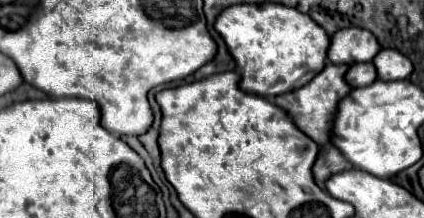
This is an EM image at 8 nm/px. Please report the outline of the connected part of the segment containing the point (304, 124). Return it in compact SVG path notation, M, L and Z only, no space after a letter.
M327 63L325 69L313 77L313 81L309 81L305 87L289 91L285 95L277 95L273 101L283 107L291 119L295 121L295 125L307 133L317 145L325 145L331 139L331 127L333 127L333 119L337 115L337 105L343 97L347 97L351 93L351 85L345 81L345 73L349 71L349 65L333 65Z

